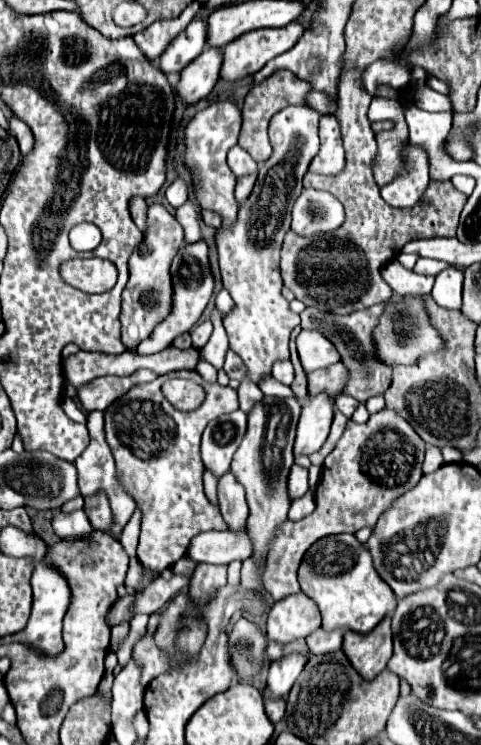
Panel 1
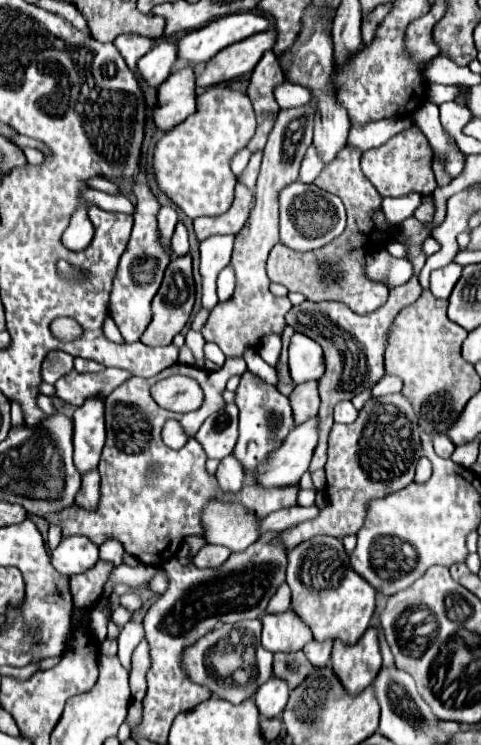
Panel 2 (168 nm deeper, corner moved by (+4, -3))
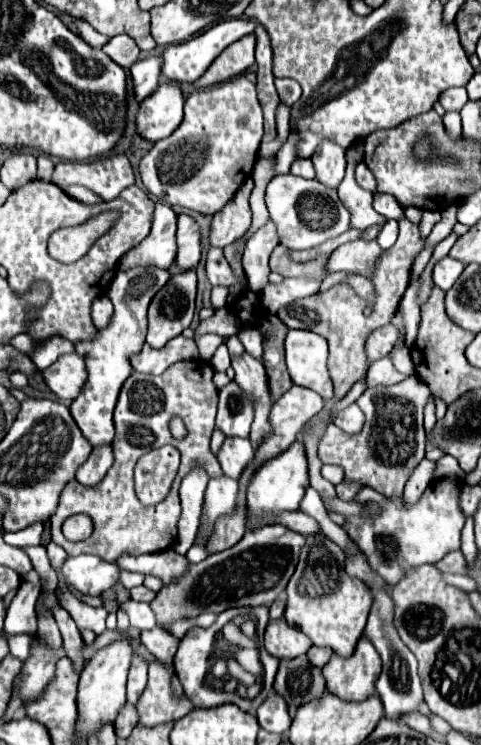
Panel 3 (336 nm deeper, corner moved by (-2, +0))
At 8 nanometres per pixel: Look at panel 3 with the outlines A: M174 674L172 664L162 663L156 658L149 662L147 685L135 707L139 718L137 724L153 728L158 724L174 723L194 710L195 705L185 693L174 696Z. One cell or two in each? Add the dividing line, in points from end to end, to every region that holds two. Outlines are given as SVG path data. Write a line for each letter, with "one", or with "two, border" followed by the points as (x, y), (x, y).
A: one

